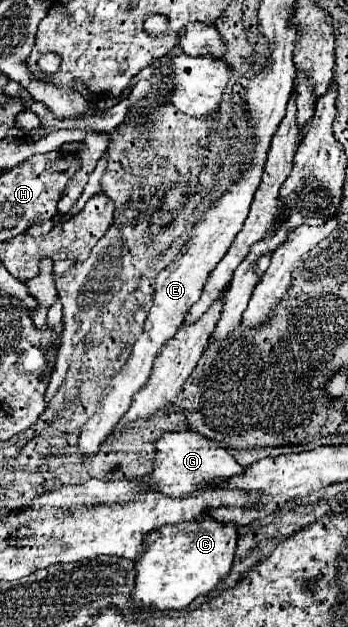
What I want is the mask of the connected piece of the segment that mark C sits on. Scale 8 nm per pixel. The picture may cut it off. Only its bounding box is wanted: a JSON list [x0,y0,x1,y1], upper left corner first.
[133,514,237,610]

